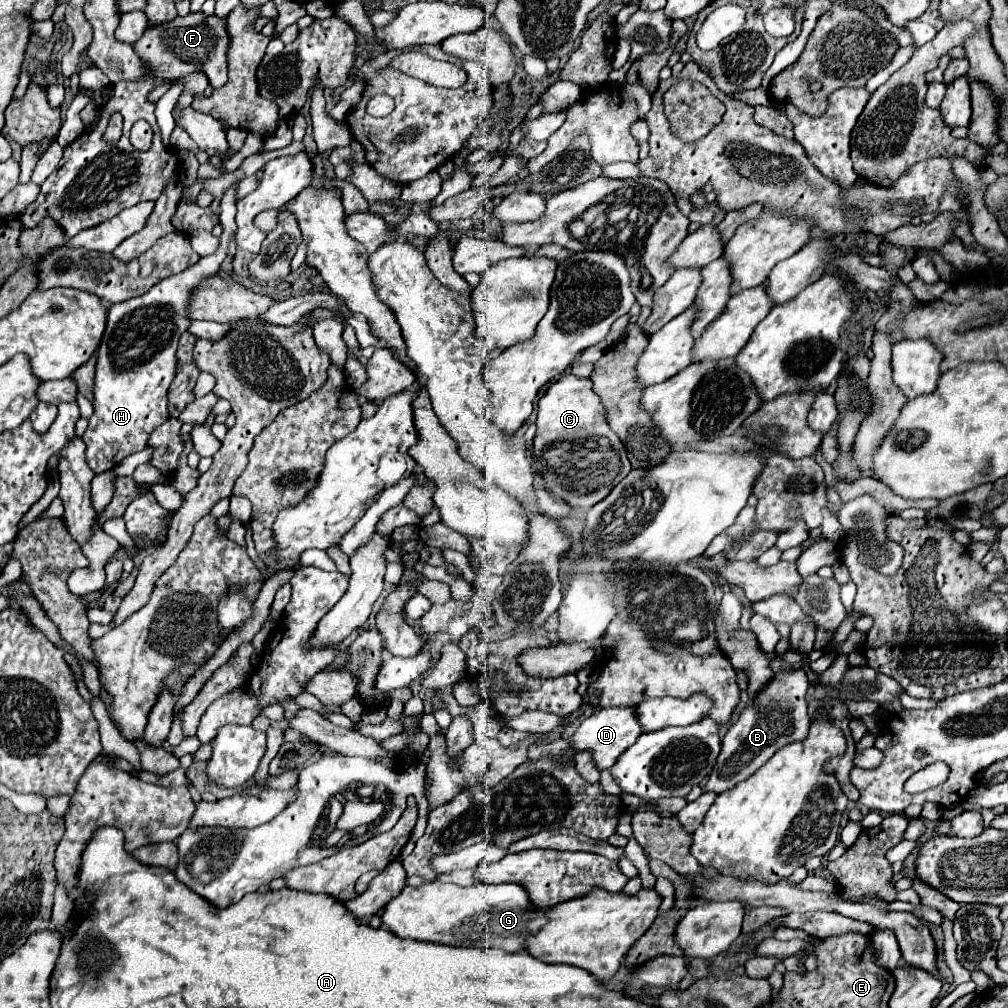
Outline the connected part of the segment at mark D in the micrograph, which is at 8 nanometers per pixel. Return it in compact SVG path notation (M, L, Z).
M632 707L632 709L596 709L590 717L586 717L586 719L580 723L580 727L574 731L574 735L570 737L570 739L572 739L570 747L572 747L576 753L590 751L596 769L598 769L598 771L604 771L604 769L608 769L610 765L614 765L614 763L618 761L618 757L642 735L640 723L636 721L634 715L636 715L636 713L634 713L634 707Z

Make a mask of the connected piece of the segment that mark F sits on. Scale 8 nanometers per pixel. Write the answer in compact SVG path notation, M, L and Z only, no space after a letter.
M190 13L186 17L176 17L174 21L160 25L160 27L148 27L140 41L136 41L132 47L140 57L144 57L144 63L162 79L182 79L188 73L204 71L210 87L218 89L226 83L226 49L228 49L228 33L226 33L226 21L218 19L216 15L204 17L202 13Z

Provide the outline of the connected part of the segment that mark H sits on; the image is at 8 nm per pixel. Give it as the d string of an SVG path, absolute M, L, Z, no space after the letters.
M236 183L228 187L222 195L220 201L220 225L222 225L222 235L220 235L220 245L216 253L202 257L196 265L192 265L188 271L172 275L160 283L156 283L148 293L128 299L124 303L114 303L108 309L108 321L106 321L106 331L102 335L100 347L98 347L98 363L96 363L96 379L94 379L94 413L90 417L88 429L84 431L84 443L86 443L86 459L88 465L94 473L104 473L112 471L116 465L120 465L120 459L146 449L146 441L156 429L156 425L162 425L168 419L168 385L172 383L172 373L176 373L176 345L180 335L188 329L190 319L186 317L186 307L188 307L188 297L192 289L204 279L210 277L220 269L220 263L228 255L228 243L236 235Z

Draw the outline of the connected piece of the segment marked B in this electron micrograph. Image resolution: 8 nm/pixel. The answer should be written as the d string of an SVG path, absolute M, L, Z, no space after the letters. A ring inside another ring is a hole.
M802 669L776 673L772 683L768 683L758 693L756 699L748 701L748 707L744 709L740 719L728 729L722 741L722 751L718 755L718 761L712 769L712 775L704 791L724 793L736 787L738 783L746 781L752 773L756 773L780 747L806 739L810 727L808 703L806 703L808 687L810 681Z

